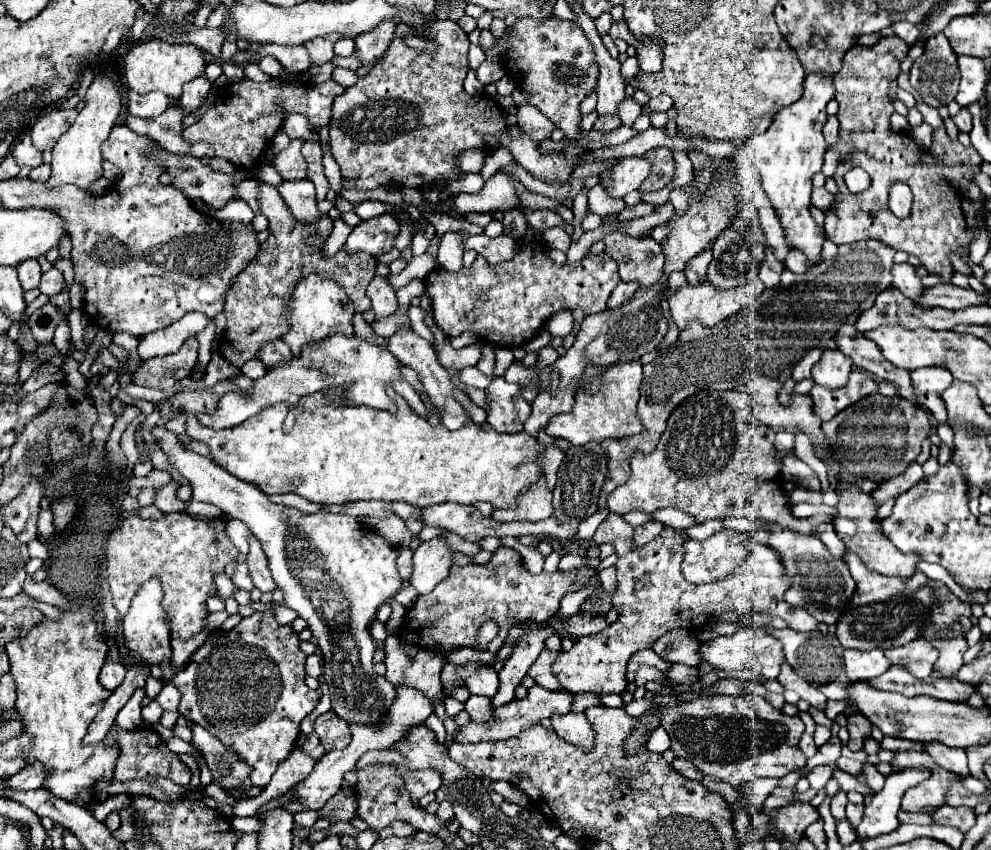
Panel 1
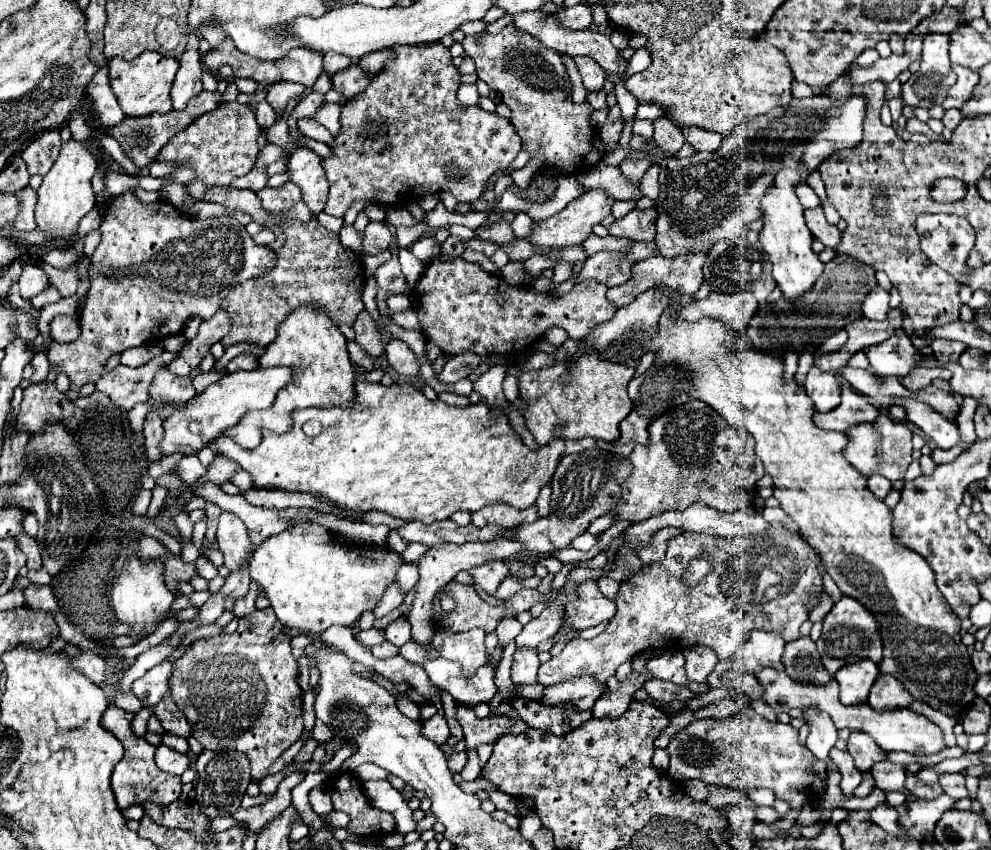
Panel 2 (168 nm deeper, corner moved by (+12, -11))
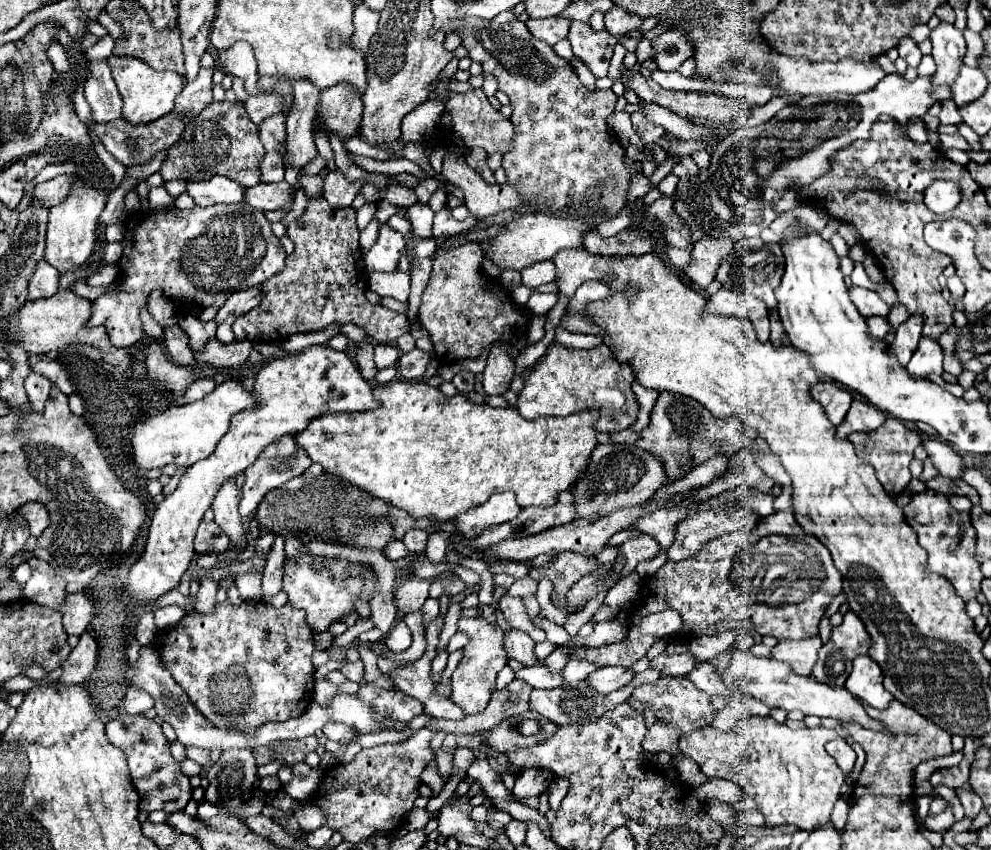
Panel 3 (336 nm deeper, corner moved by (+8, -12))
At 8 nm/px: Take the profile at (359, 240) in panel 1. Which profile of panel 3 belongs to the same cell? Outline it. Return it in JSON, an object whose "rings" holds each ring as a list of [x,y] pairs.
{"rings":[[[384,223],[380,227],[378,241],[364,255],[366,267],[372,271],[394,271],[404,253],[404,245],[406,245],[406,241],[404,241],[402,233],[394,231],[390,225]]]}

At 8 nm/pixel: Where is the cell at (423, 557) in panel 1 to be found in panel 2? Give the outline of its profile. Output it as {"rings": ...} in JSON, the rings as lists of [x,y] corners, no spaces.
{"rings":[[[498,538],[498,542],[472,542],[472,544],[440,544],[440,546],[430,546],[426,550],[426,554],[418,560],[418,574],[420,580],[416,582],[414,590],[414,602],[412,602],[412,610],[410,610],[410,624],[412,624],[412,638],[420,644],[430,644],[430,638],[434,636],[434,626],[430,626],[430,614],[432,614],[432,600],[436,596],[436,592],[450,580],[454,580],[454,576],[460,570],[470,570],[474,566],[486,564],[490,560],[508,560],[514,558],[516,554],[524,552],[524,546],[520,542],[512,542],[506,538]]]}

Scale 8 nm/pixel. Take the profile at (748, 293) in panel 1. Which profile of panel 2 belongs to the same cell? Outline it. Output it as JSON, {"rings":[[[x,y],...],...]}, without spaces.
{"rings":[[[710,292],[706,298],[682,306],[676,312],[676,318],[694,322],[702,316],[708,316],[722,320],[722,324],[728,330],[742,332],[748,326],[750,318],[754,316],[756,308],[758,308],[758,300],[754,298],[752,292],[736,292],[736,294]]]}

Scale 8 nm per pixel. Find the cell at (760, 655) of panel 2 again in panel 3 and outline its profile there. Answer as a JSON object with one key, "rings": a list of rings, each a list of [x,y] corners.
{"rings":[[[818,635],[808,639],[784,639],[774,647],[772,659],[788,663],[800,675],[810,675],[820,647],[822,647],[822,639]]]}

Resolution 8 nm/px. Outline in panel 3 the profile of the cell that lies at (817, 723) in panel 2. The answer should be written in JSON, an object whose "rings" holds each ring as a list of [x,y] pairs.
{"rings":[[[834,739],[834,741],[826,743],[826,751],[836,759],[838,767],[842,769],[844,775],[848,775],[852,771],[854,763],[856,763],[856,753],[844,739]]]}

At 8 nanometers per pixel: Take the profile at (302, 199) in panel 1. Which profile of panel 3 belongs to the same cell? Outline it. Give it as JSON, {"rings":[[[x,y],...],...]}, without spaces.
{"rings":[[[286,181],[258,183],[254,187],[244,189],[244,201],[254,209],[258,207],[262,211],[276,211],[288,205],[290,197],[292,197],[292,187]]]}

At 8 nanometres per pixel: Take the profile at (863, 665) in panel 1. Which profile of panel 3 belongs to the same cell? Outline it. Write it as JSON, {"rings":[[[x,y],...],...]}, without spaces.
{"rings":[[[860,655],[852,663],[852,673],[846,681],[846,689],[866,701],[868,705],[876,709],[886,709],[888,703],[894,699],[892,693],[888,693],[882,685],[884,673],[878,667],[878,663],[870,655]]]}

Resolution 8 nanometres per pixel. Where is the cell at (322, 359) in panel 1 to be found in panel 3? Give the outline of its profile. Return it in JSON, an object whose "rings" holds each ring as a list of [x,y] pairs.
{"rings":[[[224,381],[218,385],[210,395],[182,405],[182,407],[172,407],[166,411],[160,411],[144,421],[138,421],[134,425],[130,443],[132,443],[132,461],[138,469],[160,469],[168,463],[176,463],[182,467],[190,467],[200,459],[206,459],[218,439],[228,431],[230,419],[234,413],[254,407],[256,399],[250,391],[244,389],[240,381]]]}

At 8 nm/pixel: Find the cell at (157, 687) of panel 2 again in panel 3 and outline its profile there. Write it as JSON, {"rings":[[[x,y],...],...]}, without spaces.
{"rings":[[[128,687],[126,691],[126,699],[124,699],[124,709],[128,715],[142,715],[148,709],[152,709],[154,699],[150,693],[146,691],[138,691],[134,687]]]}

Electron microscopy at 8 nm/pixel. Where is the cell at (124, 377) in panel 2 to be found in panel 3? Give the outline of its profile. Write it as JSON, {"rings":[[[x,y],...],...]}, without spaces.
{"rings":[[[182,315],[180,321],[178,321],[178,325],[186,331],[186,335],[190,337],[190,345],[196,351],[200,351],[204,347],[204,341],[208,337],[212,337],[214,331],[216,331],[216,319],[212,319],[212,321],[200,321],[194,315]]]}

